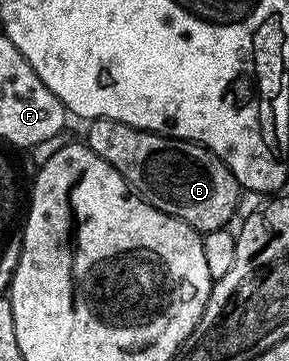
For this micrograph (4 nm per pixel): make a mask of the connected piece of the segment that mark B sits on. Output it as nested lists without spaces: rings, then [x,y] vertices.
[[[96,118],[89,123],[90,126],[86,130],[86,138],[84,137],[85,145],[89,146],[92,152],[96,152],[96,156],[103,158],[108,164],[112,164],[112,168],[116,168],[116,172],[120,172],[120,176],[124,176],[124,180],[130,186],[130,189],[141,194],[145,202],[151,202],[160,212],[171,214],[173,218],[179,218],[181,222],[186,222],[191,228],[199,232],[208,230],[221,230],[231,225],[230,221],[235,221],[238,212],[238,199],[240,187],[238,182],[232,176],[230,169],[213,154],[212,151],[206,149],[205,146],[198,145],[197,142],[189,142],[188,140],[180,140],[179,138],[169,138],[167,134],[154,134],[150,130],[138,130],[134,126],[129,126],[123,122],[117,122],[111,118]]]

